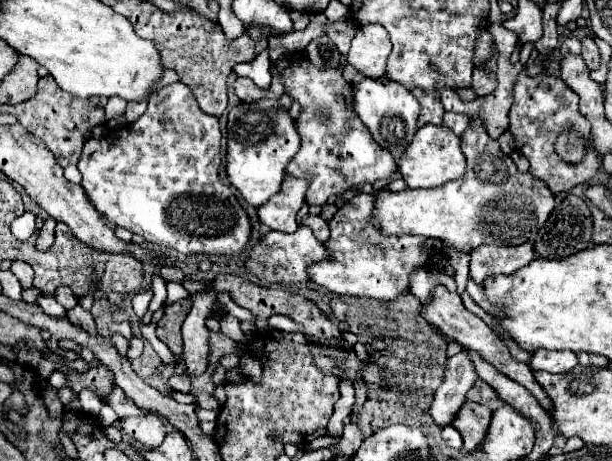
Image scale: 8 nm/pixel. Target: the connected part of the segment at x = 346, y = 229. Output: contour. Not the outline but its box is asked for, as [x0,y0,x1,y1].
[309,193,429,301]

